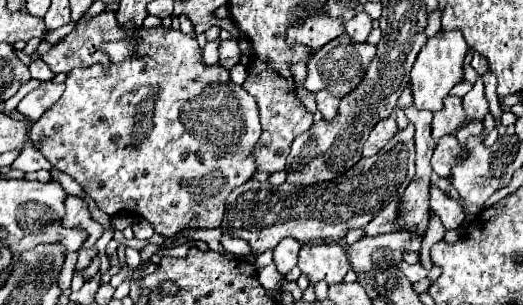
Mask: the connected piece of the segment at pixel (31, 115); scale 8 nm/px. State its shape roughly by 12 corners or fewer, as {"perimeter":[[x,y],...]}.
{"perimeter":[[40,84],[18,104],[36,122],[64,92],[64,84]]}

